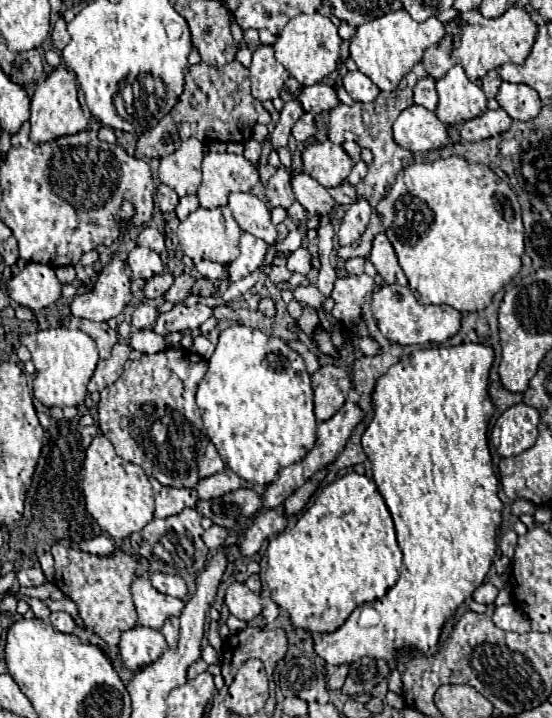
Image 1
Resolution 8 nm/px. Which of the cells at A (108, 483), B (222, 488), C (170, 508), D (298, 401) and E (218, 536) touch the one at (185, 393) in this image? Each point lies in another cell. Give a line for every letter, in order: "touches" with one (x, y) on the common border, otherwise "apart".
A: touches (121, 456)
B: touches (210, 476)
C: touches (179, 487)
D: touches (201, 417)
E: apart

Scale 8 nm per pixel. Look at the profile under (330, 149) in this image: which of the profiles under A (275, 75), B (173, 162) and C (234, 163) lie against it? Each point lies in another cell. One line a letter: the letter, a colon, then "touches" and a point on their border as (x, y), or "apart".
A: apart
B: apart
C: apart

